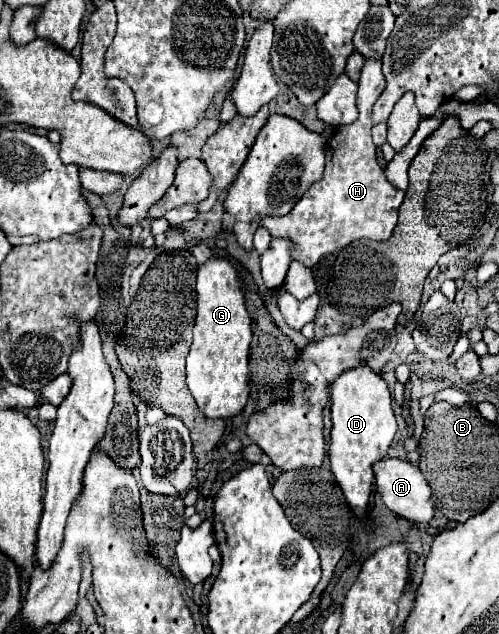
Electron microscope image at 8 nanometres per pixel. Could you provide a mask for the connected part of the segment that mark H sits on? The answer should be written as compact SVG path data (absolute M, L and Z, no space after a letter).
M365 60L357 92L359 118L353 124L341 126L329 140L323 178L303 194L289 214L263 216L261 220L261 226L265 226L273 238L293 240L293 258L305 266L315 266L323 256L359 238L387 240L397 224L397 212L405 192L387 182L383 168L377 164L375 144L371 140L371 106L383 90L385 76L381 72L381 60Z

